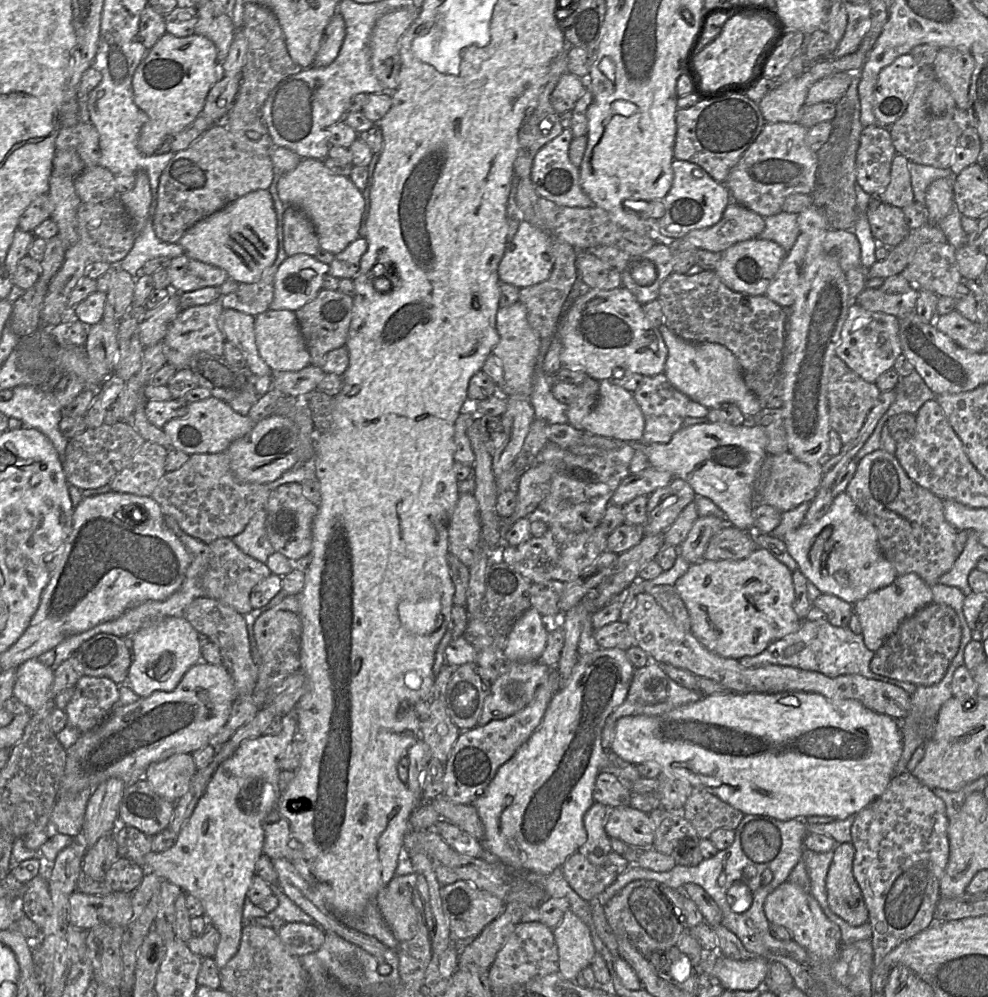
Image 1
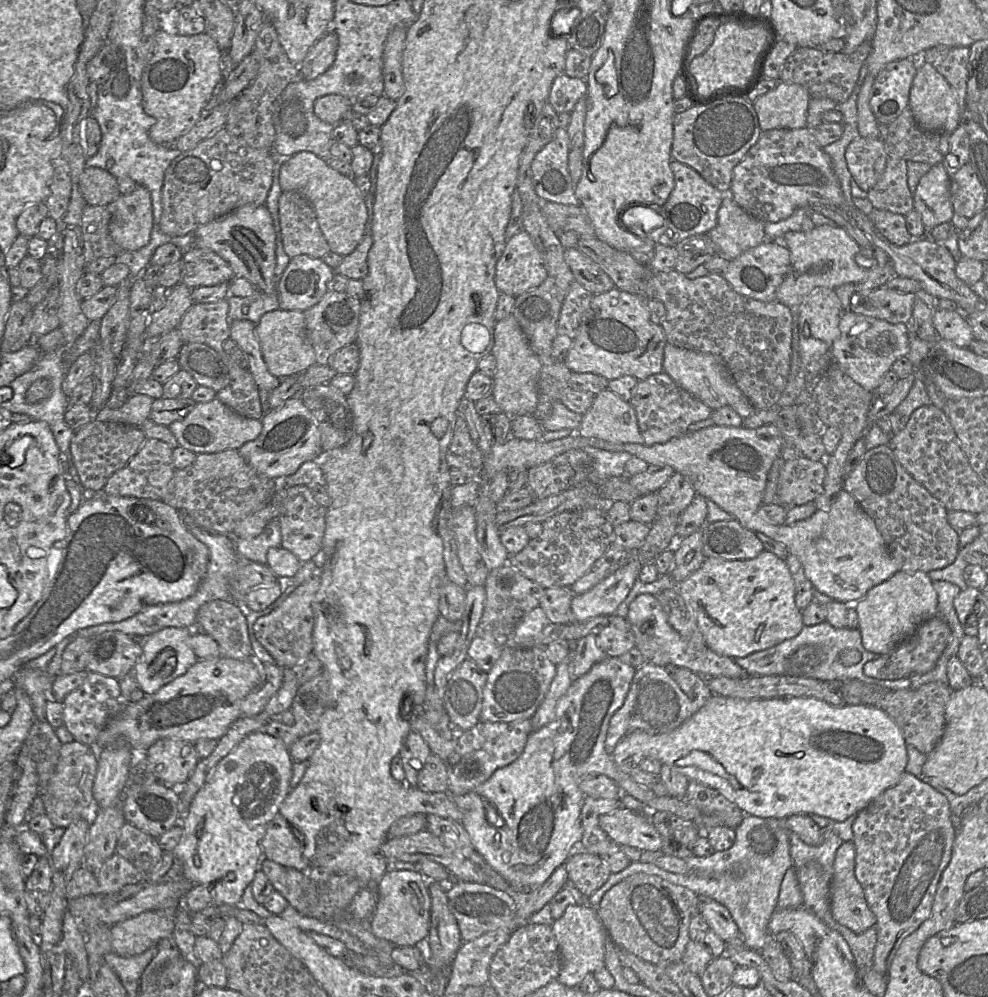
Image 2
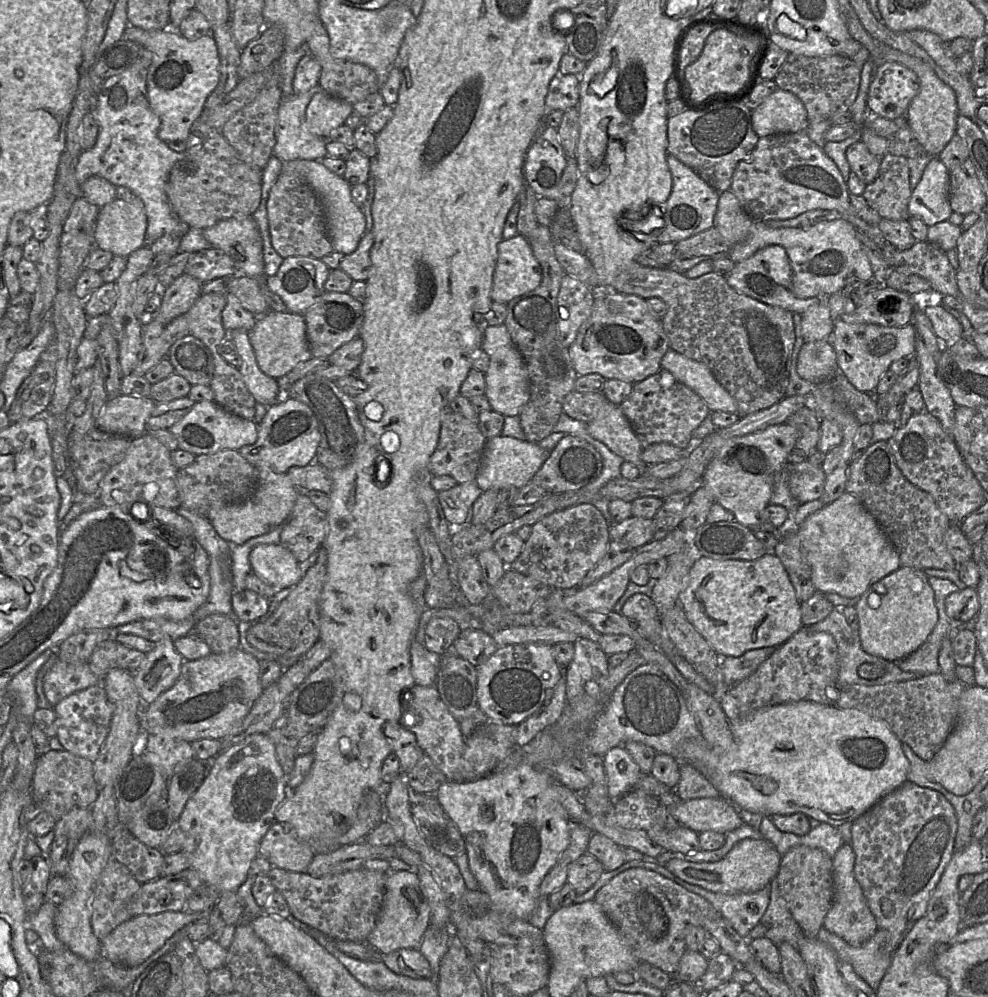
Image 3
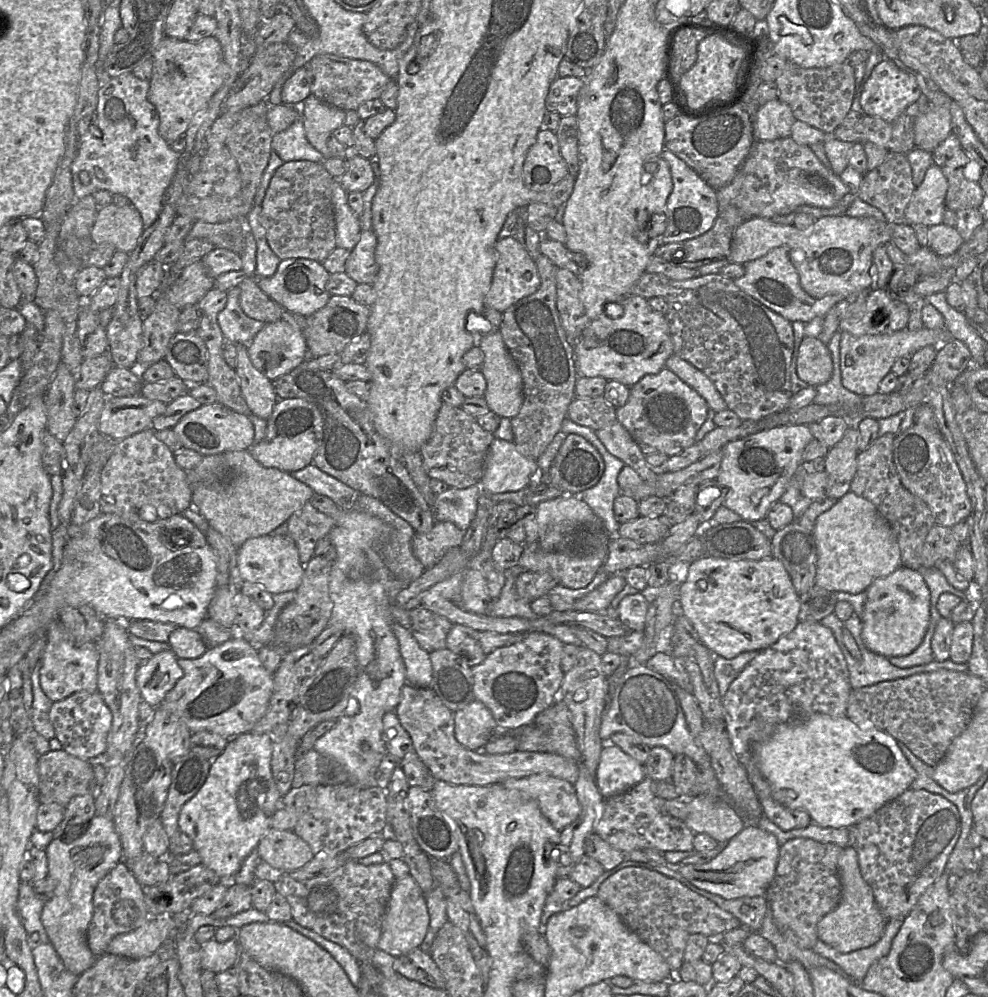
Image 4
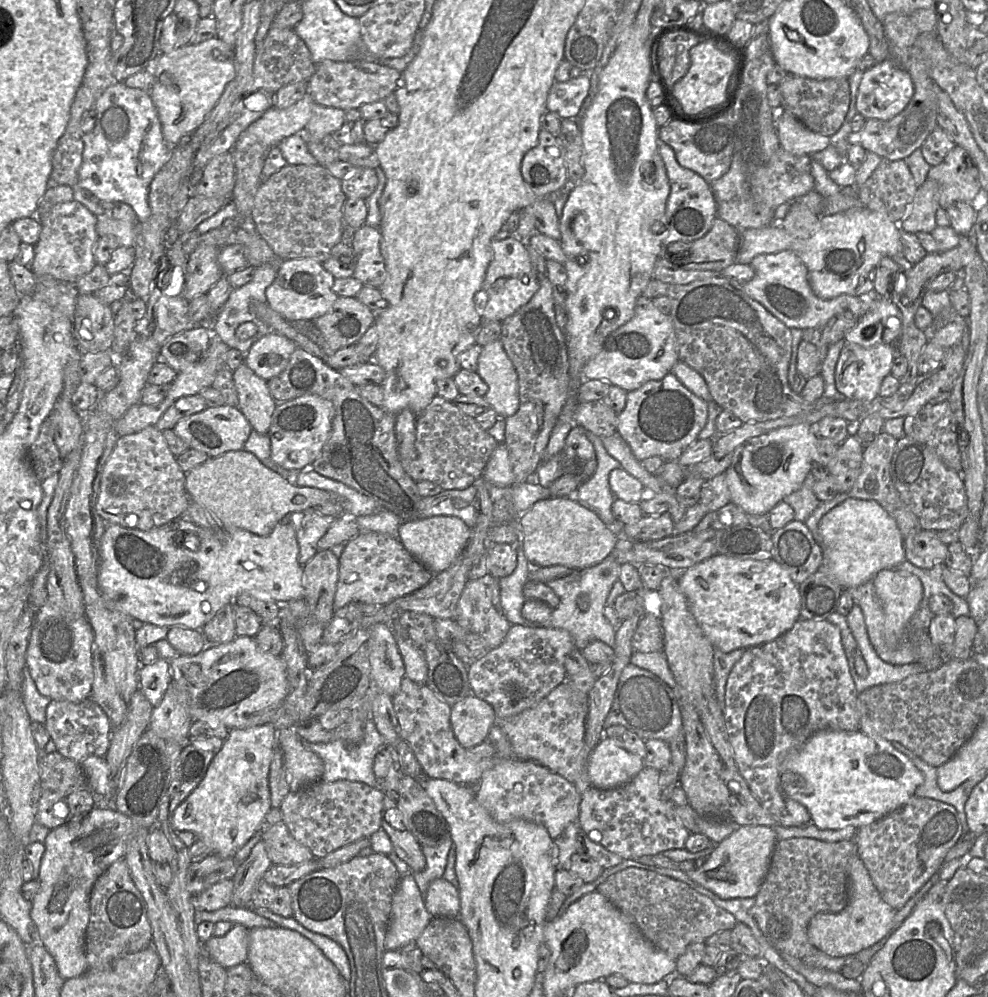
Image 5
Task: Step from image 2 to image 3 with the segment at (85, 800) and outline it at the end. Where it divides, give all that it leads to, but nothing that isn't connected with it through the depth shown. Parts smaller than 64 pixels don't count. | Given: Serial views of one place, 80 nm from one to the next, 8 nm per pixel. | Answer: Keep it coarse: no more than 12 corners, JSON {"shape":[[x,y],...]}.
{"shape":[[67,750],[39,755],[32,781],[38,810],[59,820],[91,808],[94,761]]}

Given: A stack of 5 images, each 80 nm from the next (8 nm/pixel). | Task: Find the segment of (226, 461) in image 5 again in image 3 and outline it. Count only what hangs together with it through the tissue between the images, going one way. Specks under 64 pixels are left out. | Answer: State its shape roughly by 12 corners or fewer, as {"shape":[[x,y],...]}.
{"shape":[[257,469],[242,502],[207,518],[231,545],[282,526],[300,493],[287,473]]}

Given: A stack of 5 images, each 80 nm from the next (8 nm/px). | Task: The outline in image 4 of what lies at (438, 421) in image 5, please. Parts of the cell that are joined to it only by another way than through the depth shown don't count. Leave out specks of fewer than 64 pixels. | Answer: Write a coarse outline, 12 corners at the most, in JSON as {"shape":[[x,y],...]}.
{"shape":[[443,402],[421,447],[431,479],[479,483],[492,433]]}

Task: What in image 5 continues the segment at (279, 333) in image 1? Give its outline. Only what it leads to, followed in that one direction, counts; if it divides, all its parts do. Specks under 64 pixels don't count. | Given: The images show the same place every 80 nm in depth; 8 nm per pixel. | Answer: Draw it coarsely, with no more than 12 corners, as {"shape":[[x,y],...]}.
{"shape":[[271,331],[244,354],[268,381],[285,370],[296,348]]}

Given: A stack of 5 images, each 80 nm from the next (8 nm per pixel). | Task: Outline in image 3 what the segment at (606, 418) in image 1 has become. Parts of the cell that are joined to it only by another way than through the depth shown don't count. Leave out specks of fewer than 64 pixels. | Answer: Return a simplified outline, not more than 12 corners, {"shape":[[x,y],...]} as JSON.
{"shape":[[605,401],[589,434],[646,471],[642,446],[619,406]]}

